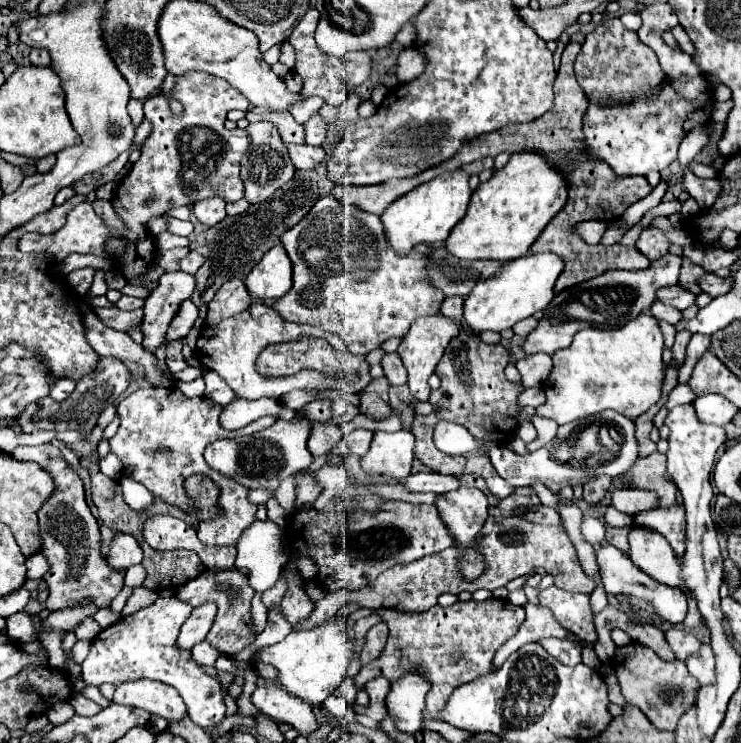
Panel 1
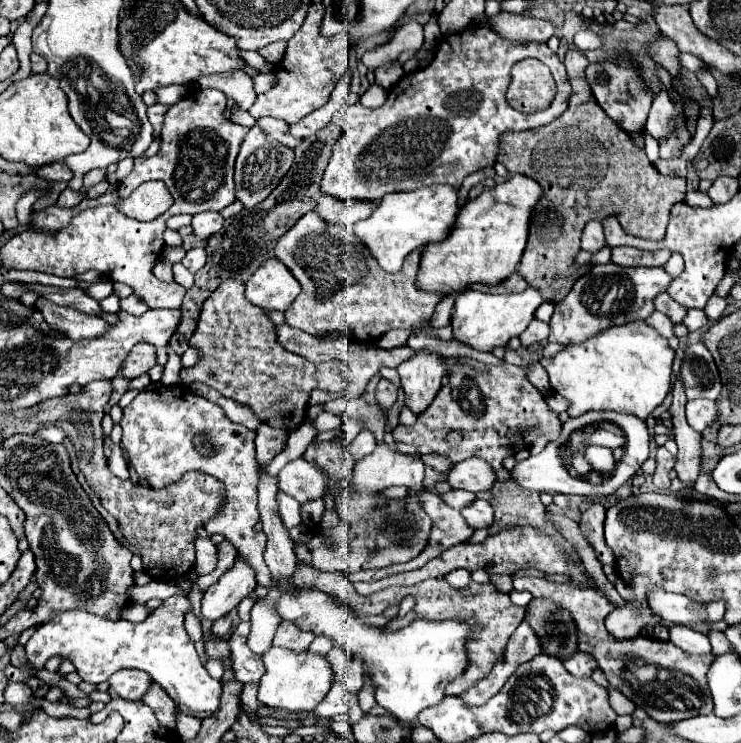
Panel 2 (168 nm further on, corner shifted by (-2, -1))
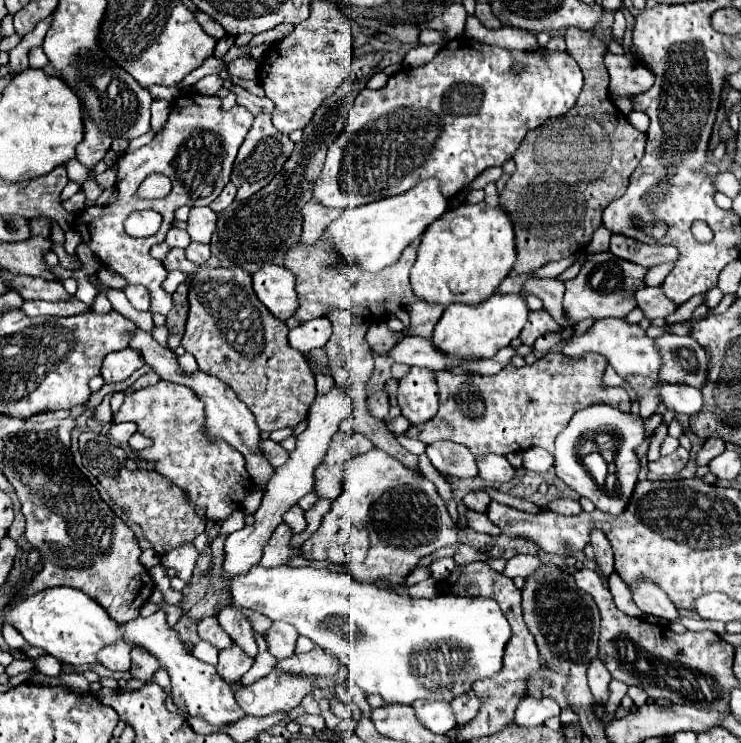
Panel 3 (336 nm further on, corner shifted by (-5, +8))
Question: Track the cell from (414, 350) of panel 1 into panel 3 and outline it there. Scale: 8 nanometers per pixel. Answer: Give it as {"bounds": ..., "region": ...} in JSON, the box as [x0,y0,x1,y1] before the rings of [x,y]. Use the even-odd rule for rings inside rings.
{"bounds":[398,368,438,424],"region":[[[410,368],[410,372],[400,380],[398,404],[402,416],[412,424],[428,422],[438,410],[438,386],[434,372],[424,368]]]}

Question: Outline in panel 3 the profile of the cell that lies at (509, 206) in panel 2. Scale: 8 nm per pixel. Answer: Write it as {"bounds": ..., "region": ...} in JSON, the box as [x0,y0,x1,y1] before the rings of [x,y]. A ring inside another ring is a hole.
{"bounds":[410,200,516,306],"region":[[[484,200],[476,204],[464,202],[458,208],[448,210],[432,226],[428,226],[418,246],[416,264],[410,270],[410,282],[414,294],[426,302],[438,302],[442,306],[448,306],[452,302],[478,304],[496,292],[500,282],[510,274],[514,262],[516,262],[516,236],[510,214],[500,204],[488,206]]]}

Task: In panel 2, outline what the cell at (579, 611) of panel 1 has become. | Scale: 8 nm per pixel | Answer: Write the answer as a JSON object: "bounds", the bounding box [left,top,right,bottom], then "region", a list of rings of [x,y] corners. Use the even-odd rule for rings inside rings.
{"bounds":[513,575,715,723],"region":[[[513,575],[513,587],[517,591],[529,591],[533,597],[549,597],[561,607],[569,609],[581,635],[581,651],[593,655],[599,669],[605,673],[613,689],[621,689],[639,709],[659,723],[671,723],[689,719],[695,715],[713,713],[713,699],[707,685],[707,671],[715,661],[715,655],[691,655],[673,645],[671,641],[659,641],[655,637],[637,635],[633,639],[617,639],[605,629],[605,617],[615,609],[615,605],[593,585],[573,585],[555,583],[545,577]]]}

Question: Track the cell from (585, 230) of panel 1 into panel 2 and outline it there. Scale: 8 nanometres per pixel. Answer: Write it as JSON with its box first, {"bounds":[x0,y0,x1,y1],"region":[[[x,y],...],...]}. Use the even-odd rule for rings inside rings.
{"bounds":[581,221,607,253],"region":[[[591,221],[585,225],[583,229],[583,239],[581,239],[581,249],[589,251],[589,253],[597,253],[599,249],[603,249],[607,243],[605,243],[605,237],[603,237],[603,231],[601,231],[601,223],[599,221]]]}

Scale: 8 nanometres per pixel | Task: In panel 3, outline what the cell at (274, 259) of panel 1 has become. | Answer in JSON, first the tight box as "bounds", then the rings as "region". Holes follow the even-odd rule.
{"bounds":[254,266,298,320],"region":[[[264,266],[254,276],[254,292],[258,300],[280,320],[290,318],[298,308],[296,276],[286,266]]]}

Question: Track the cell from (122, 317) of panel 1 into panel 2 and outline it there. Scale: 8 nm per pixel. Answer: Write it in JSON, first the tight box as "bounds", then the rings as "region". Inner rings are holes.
{"bounds":[21,283,103,313],"region":[[[21,283],[25,291],[33,291],[39,297],[45,297],[57,305],[69,305],[73,309],[79,309],[83,313],[103,313],[99,303],[91,299],[83,289],[59,289],[59,287],[47,287],[47,285],[35,285],[35,283]]]}

